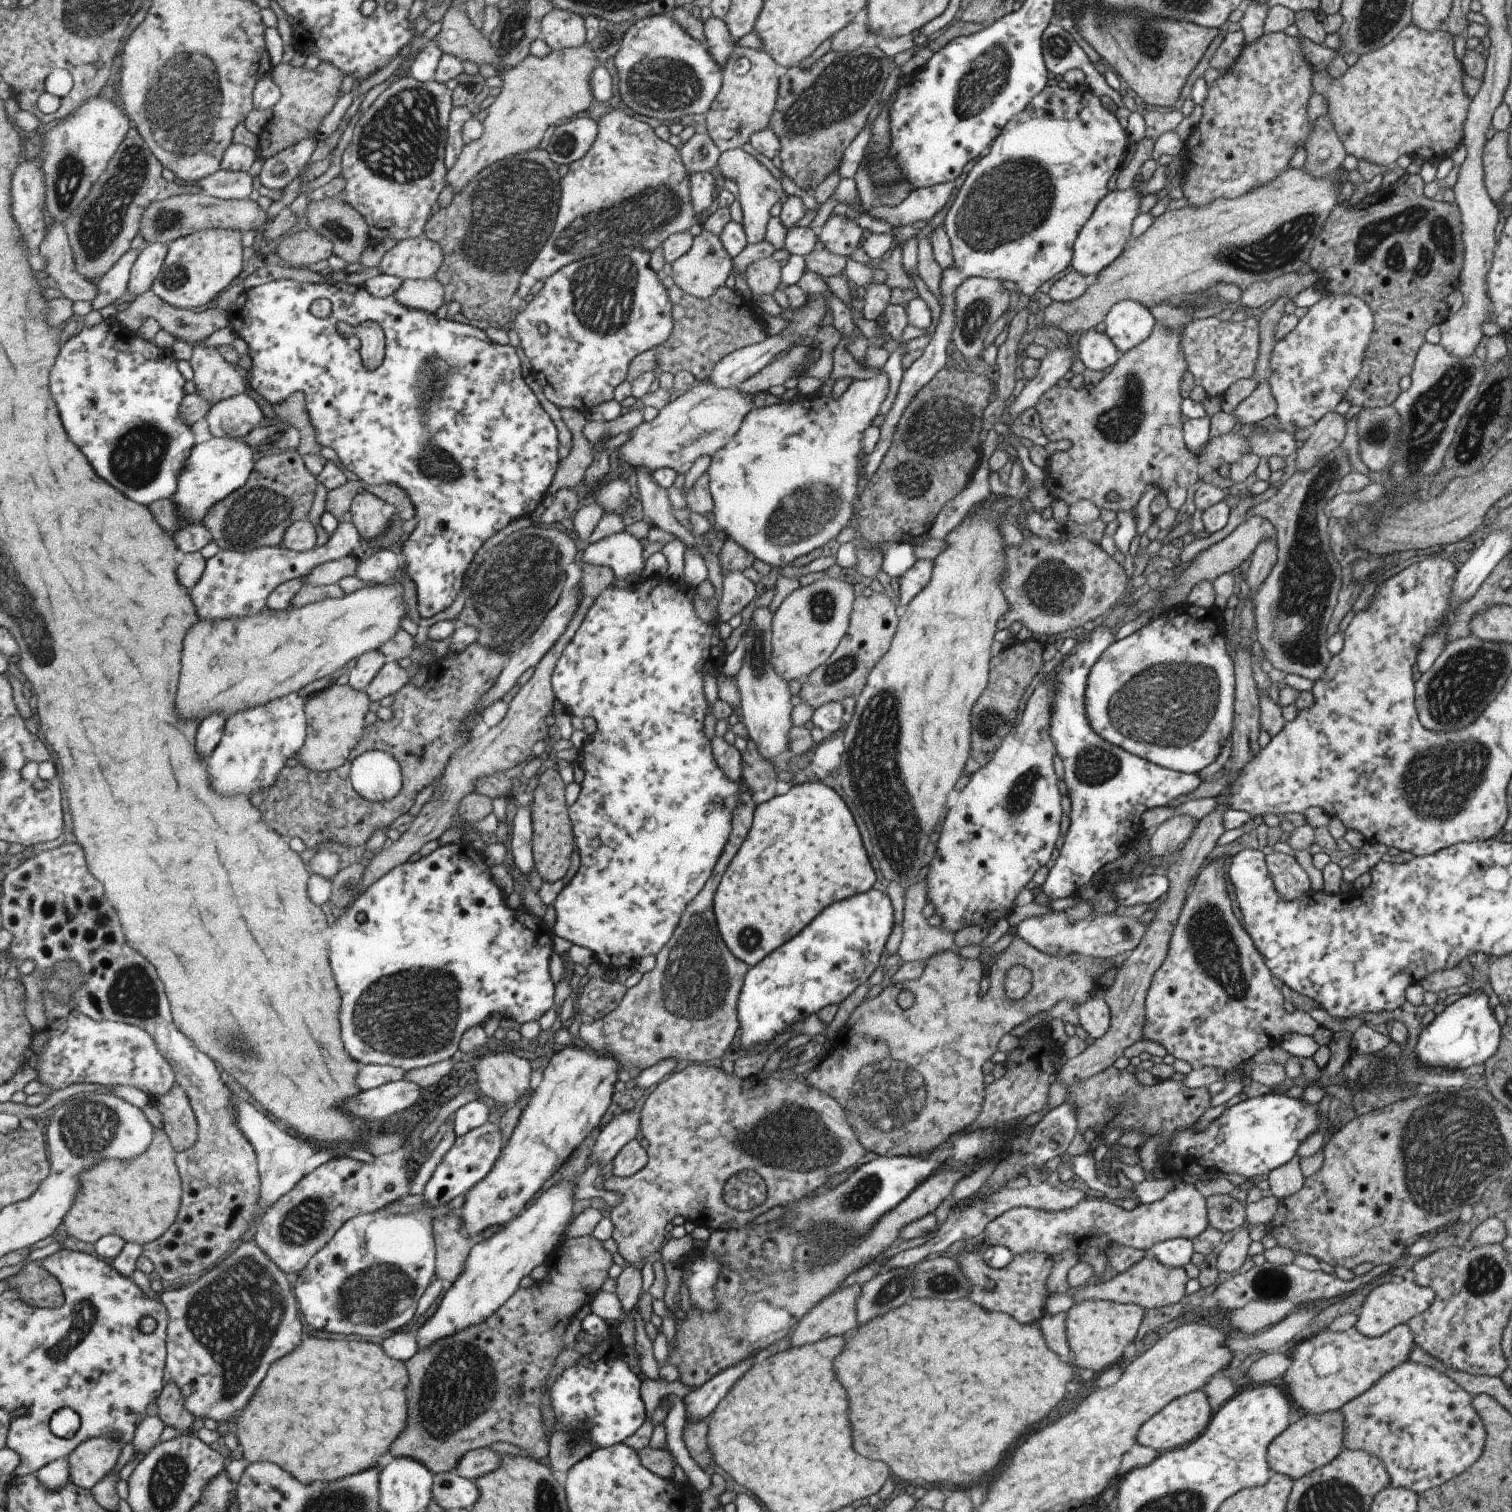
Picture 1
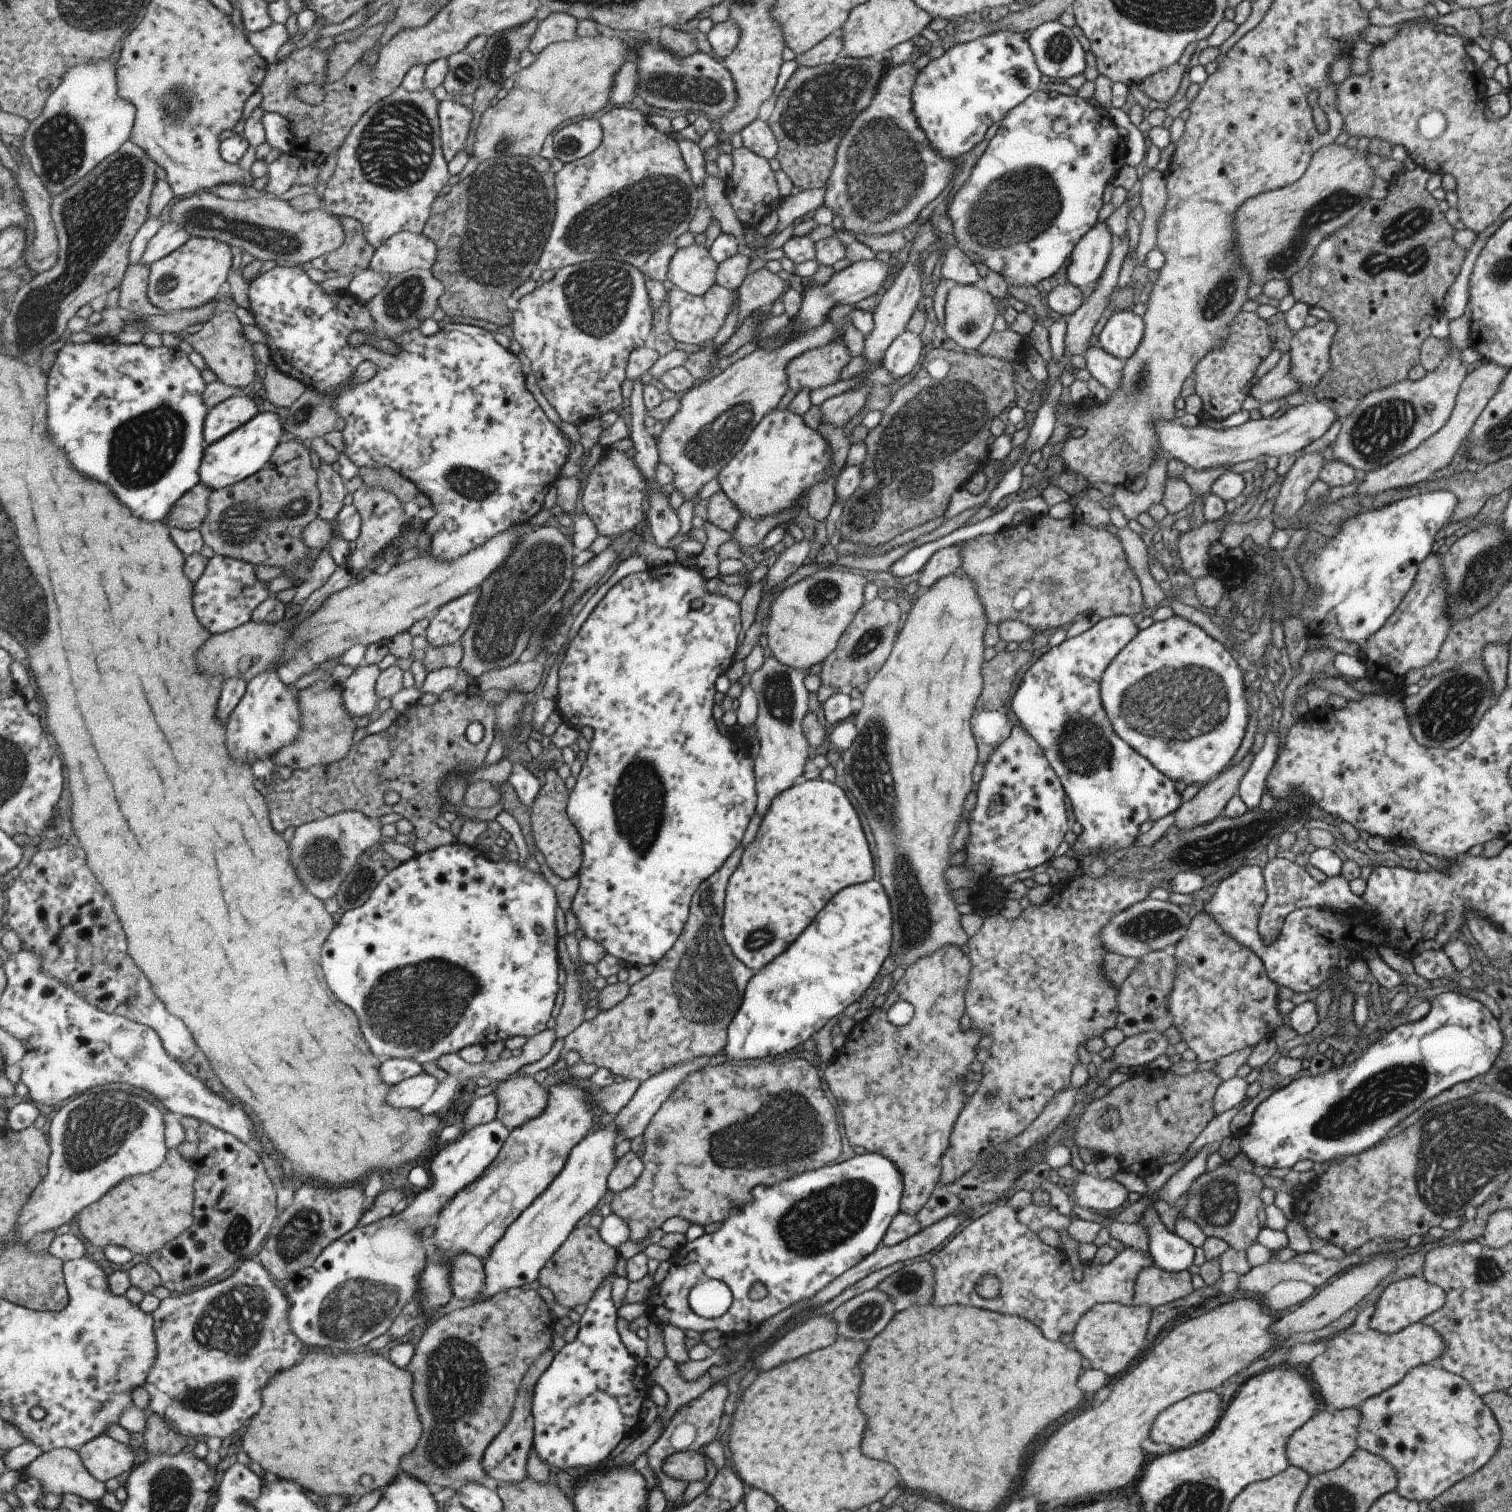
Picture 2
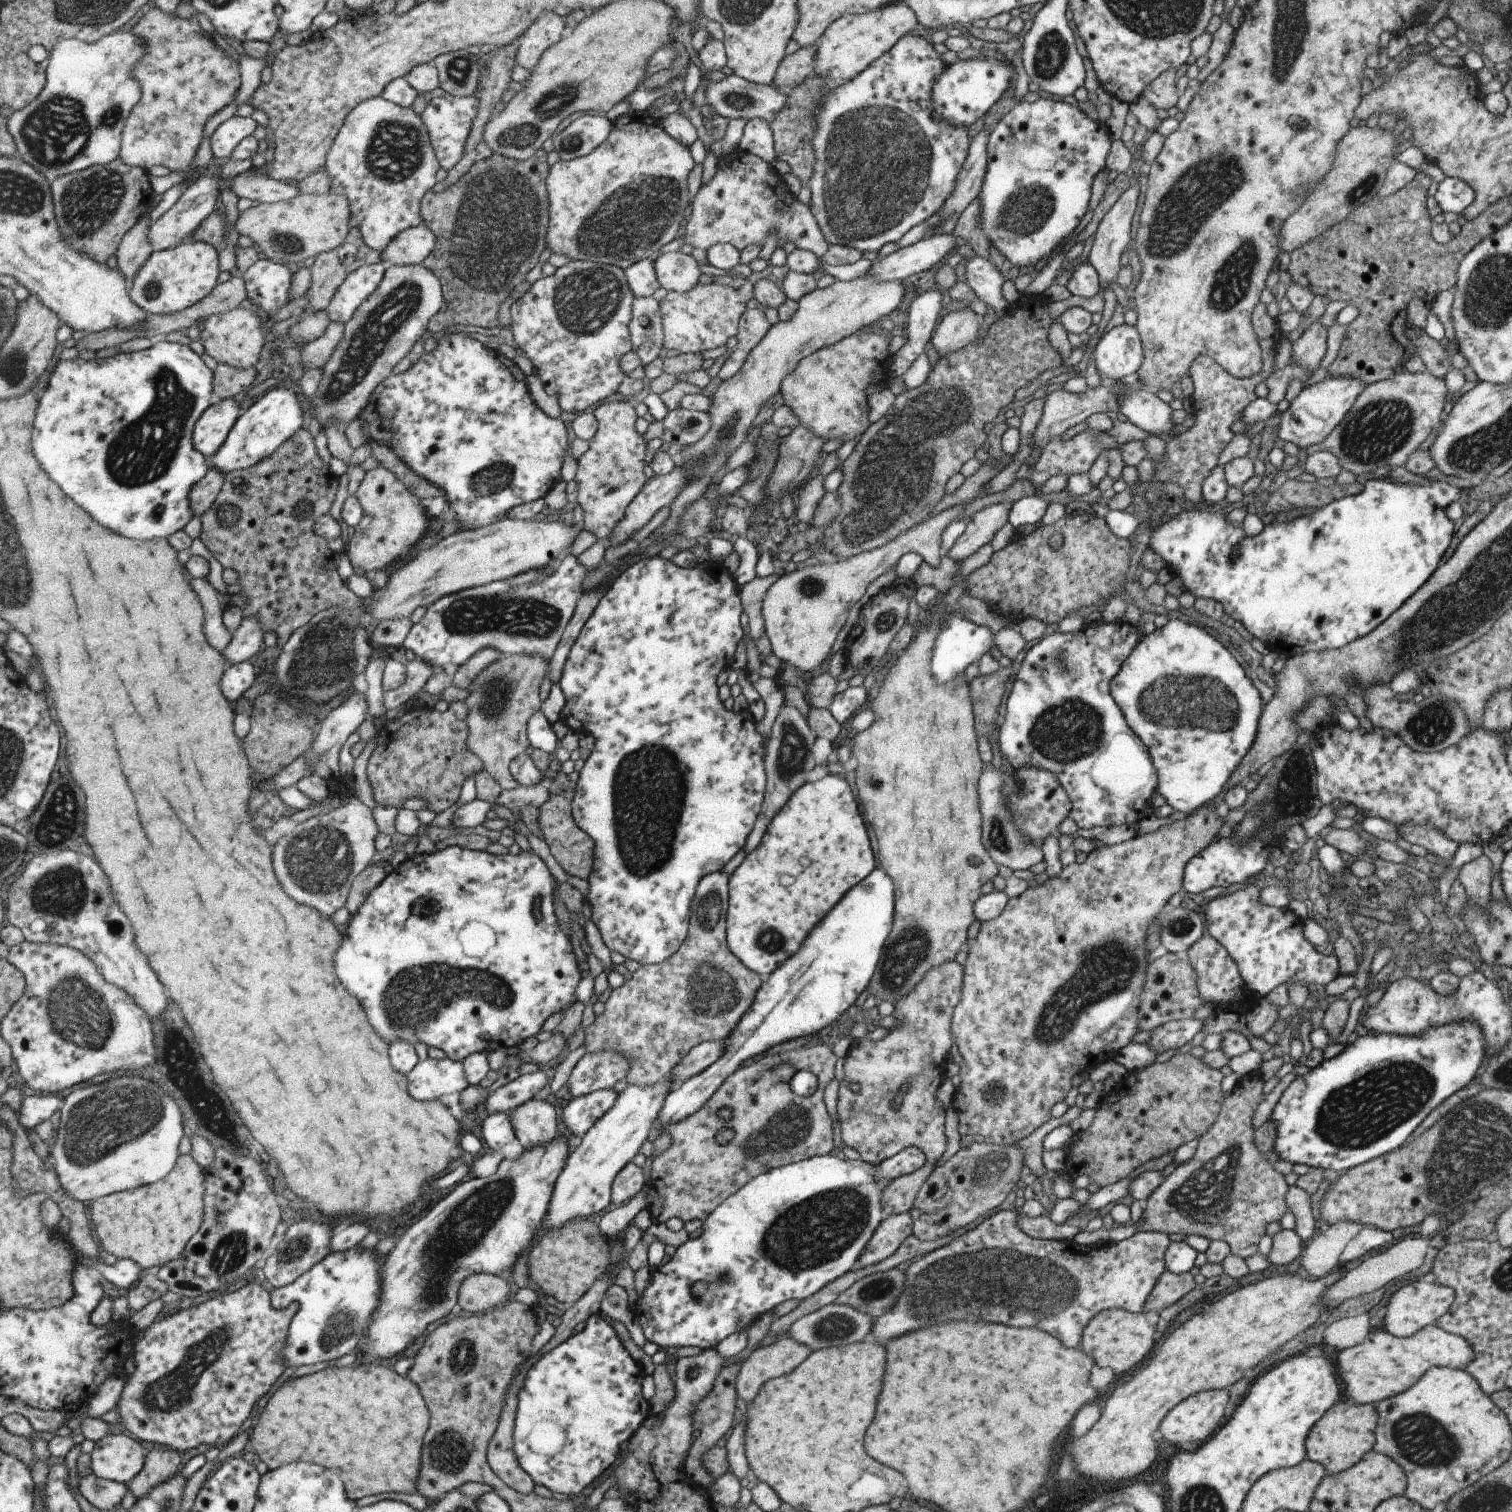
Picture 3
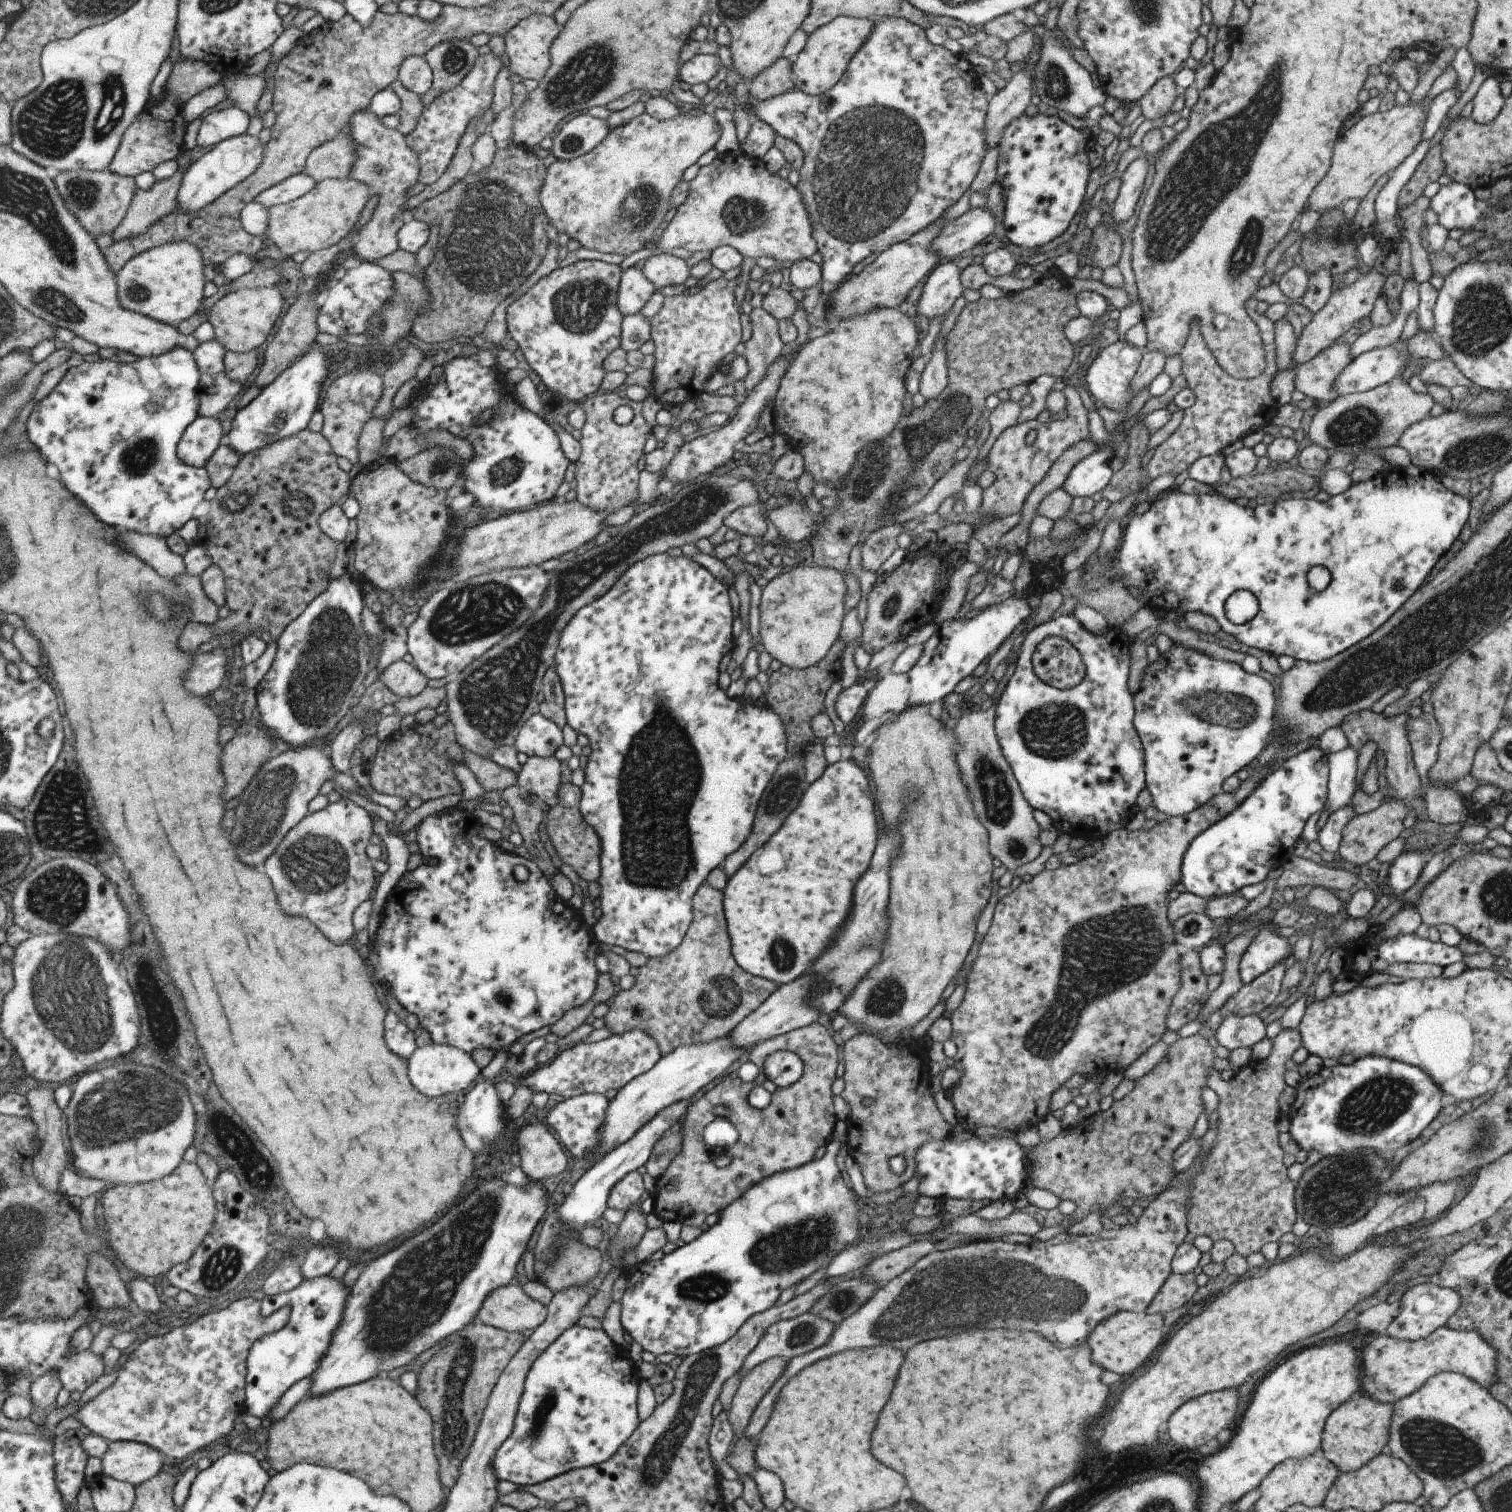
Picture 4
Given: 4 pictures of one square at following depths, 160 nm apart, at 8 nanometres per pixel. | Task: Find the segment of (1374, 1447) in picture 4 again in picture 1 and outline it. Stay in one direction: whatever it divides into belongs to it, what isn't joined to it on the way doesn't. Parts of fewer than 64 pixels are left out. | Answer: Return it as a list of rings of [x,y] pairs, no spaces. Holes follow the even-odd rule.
[[[1339,1410],[1321,1414],[1305,1413],[1295,1422],[1289,1423],[1285,1430],[1268,1444],[1266,1463],[1273,1473],[1288,1476],[1294,1481],[1325,1466],[1339,1454],[1343,1448],[1343,1431],[1344,1420]]]

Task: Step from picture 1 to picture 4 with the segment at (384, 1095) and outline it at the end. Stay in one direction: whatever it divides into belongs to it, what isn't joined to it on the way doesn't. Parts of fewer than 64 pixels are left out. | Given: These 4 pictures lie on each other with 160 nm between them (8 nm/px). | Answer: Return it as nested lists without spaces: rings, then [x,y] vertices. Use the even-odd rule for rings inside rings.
[[[431,1042],[429,1045],[418,1048],[411,1060],[409,1060],[409,1076],[413,1084],[417,1084],[417,1090],[425,1092],[427,1096],[443,1096],[461,1092],[467,1086],[471,1086],[477,1076],[480,1076],[481,1068],[475,1064],[470,1054],[451,1045],[442,1045]]]

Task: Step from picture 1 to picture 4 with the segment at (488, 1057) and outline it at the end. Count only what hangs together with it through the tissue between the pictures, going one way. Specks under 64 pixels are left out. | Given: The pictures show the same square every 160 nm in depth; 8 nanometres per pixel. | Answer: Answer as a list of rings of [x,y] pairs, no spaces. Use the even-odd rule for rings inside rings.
[[[545,1122],[527,1123],[517,1135],[521,1169],[531,1181],[555,1176],[567,1166],[567,1158]]]

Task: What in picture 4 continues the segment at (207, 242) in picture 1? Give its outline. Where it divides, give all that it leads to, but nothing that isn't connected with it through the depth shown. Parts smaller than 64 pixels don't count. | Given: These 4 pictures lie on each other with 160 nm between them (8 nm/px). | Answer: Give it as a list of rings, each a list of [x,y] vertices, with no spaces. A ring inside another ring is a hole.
[[[189,241],[166,244],[132,258],[118,272],[121,306],[177,326],[195,316],[205,298],[205,253]]]

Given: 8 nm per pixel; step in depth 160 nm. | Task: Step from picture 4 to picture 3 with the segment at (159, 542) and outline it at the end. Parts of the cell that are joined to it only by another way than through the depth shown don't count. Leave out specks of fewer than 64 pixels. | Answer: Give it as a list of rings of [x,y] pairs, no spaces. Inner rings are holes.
[[[187,568],[186,573],[192,587],[199,593],[206,610],[205,634],[211,646],[223,654],[231,644],[232,632],[226,627],[226,624],[223,624],[224,608],[220,602],[221,595],[215,591],[207,579],[194,579]]]

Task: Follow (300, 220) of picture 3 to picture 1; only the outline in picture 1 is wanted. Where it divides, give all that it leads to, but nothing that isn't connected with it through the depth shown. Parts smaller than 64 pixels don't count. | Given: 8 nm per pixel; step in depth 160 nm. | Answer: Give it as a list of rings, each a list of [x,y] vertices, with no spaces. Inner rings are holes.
[[[206,193],[175,195],[165,200],[152,202],[142,214],[140,234],[148,243],[170,245],[177,239],[209,229],[235,229],[245,232],[249,228],[261,228],[267,212],[250,199],[222,199]],[[308,226],[304,230],[290,230],[289,237],[284,238],[277,246],[276,254],[285,262],[306,268],[329,260],[335,254],[334,244],[328,238]]]

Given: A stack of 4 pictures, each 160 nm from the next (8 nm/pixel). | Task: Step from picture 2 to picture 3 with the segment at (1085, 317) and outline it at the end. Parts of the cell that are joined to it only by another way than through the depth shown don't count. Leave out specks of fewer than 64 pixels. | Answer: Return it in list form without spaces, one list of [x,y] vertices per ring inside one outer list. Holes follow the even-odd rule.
[[[1137,182],[1131,183],[1129,190],[1122,193],[1116,202],[1111,206],[1111,209],[1103,216],[1099,222],[1096,231],[1093,234],[1091,248],[1088,254],[1088,263],[1093,266],[1098,274],[1099,296],[1102,292],[1108,290],[1109,284],[1117,278],[1119,272],[1119,260],[1125,248],[1131,245],[1129,230],[1131,230],[1131,220],[1133,220],[1133,212],[1135,212],[1135,204],[1137,204],[1138,194]]]

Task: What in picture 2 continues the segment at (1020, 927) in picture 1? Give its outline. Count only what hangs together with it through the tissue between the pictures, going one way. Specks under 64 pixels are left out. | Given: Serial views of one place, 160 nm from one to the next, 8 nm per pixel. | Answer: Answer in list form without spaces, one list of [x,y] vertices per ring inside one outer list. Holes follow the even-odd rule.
[[[1145,898],[1109,918],[1108,923],[1103,924],[1098,938],[1105,951],[1138,959],[1145,953],[1165,949],[1167,946],[1173,950],[1174,944],[1185,934],[1190,920],[1191,913],[1183,912],[1179,905]]]

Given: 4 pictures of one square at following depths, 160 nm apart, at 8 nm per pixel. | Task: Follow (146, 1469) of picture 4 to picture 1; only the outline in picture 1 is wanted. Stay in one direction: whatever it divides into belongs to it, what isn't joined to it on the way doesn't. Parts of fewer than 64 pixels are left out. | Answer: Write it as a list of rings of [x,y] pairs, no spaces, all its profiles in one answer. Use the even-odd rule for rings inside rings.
[[[105,1437],[86,1440],[68,1456],[70,1480],[84,1489],[92,1489],[115,1468],[123,1448],[121,1442],[111,1442]]]

